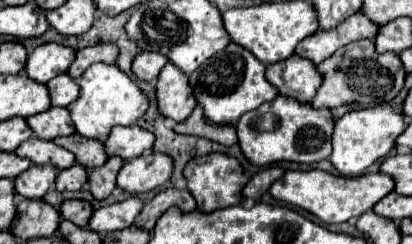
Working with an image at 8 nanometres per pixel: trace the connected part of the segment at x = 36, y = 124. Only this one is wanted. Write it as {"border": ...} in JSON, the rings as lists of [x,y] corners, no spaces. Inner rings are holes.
{"border":[[[50,107],[44,113],[26,117],[26,123],[36,133],[36,137],[44,141],[74,133],[74,127],[70,125],[70,113],[64,107]]]}

